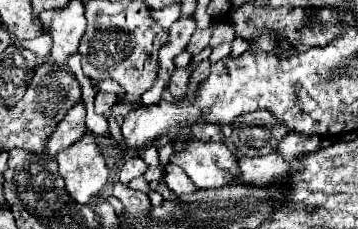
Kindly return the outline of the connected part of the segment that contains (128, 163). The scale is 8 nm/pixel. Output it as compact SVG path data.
M131 155L131 157L127 157L127 159L125 159L125 163L123 163L123 167L121 167L119 181L121 181L121 183L129 183L131 179L135 179L135 177L143 175L145 171L147 171L145 161L143 161L143 159L139 159L137 155Z

